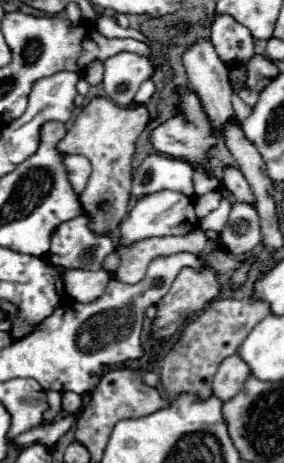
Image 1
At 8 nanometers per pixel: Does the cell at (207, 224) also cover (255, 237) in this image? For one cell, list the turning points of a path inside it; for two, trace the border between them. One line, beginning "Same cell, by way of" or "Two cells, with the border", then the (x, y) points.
Two cells, with the border (218, 233), (221, 233), (223, 231), (223, 228), (227, 223), (231, 211), (232, 203), (234, 201)

